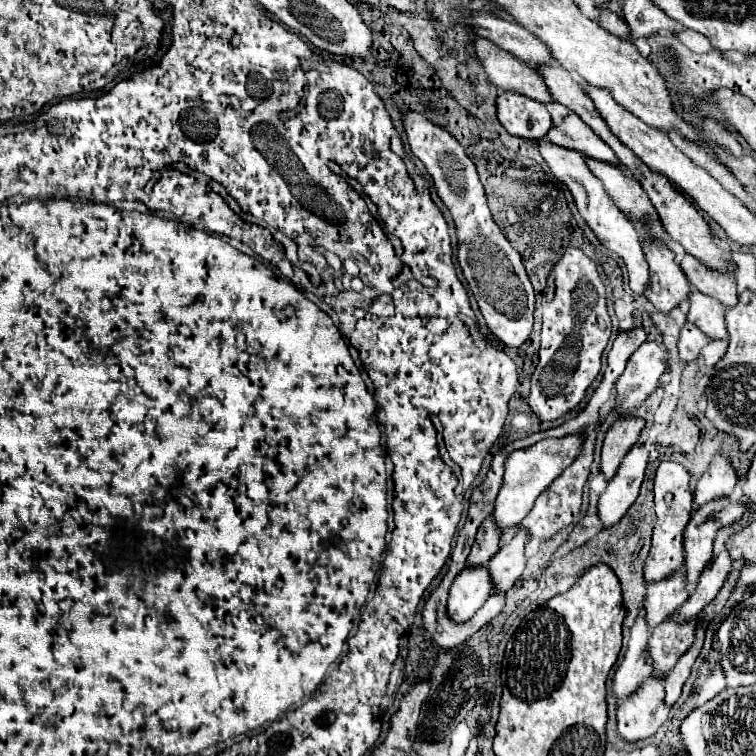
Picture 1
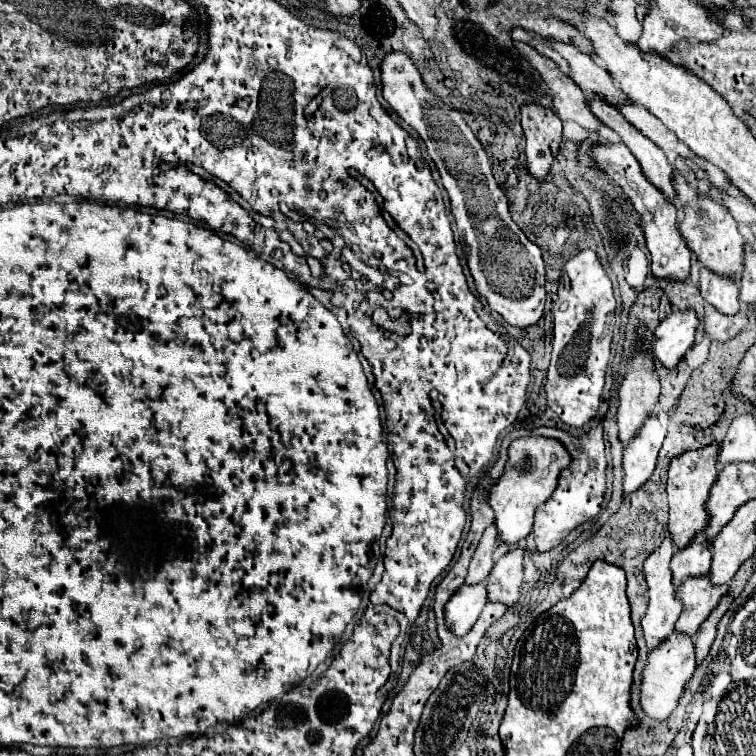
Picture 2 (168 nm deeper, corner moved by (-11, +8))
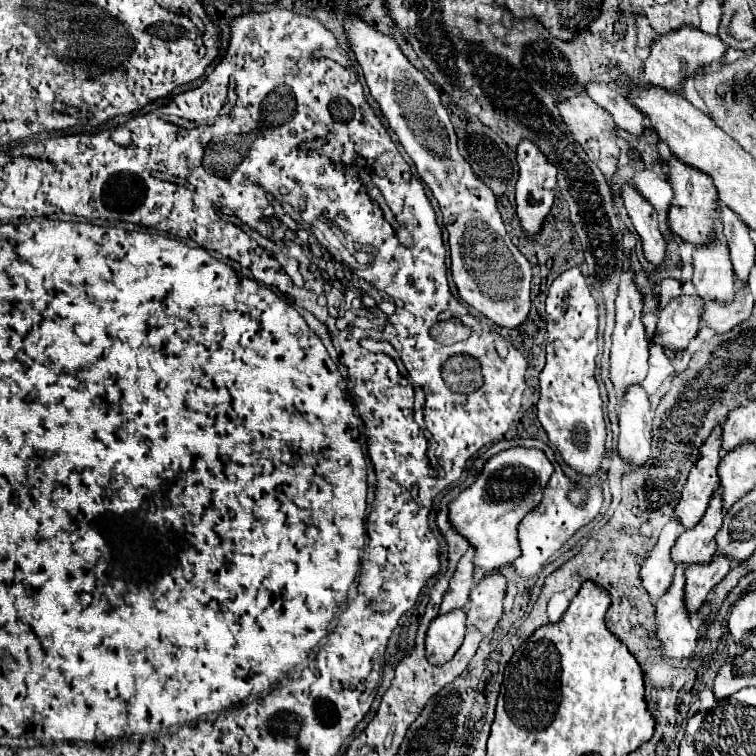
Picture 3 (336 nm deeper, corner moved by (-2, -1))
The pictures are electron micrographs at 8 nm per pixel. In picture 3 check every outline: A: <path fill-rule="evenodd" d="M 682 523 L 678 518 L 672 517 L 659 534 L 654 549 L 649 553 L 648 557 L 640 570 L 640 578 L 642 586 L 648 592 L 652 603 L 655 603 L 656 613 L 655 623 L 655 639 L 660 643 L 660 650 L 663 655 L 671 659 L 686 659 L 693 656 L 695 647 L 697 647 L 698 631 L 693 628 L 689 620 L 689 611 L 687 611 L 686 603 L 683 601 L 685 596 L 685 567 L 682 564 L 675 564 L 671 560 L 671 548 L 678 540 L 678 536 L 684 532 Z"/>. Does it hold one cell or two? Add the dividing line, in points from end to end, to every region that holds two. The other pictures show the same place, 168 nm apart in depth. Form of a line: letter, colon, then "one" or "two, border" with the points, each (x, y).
A: two, border (677, 565), (668, 589), (655, 603)

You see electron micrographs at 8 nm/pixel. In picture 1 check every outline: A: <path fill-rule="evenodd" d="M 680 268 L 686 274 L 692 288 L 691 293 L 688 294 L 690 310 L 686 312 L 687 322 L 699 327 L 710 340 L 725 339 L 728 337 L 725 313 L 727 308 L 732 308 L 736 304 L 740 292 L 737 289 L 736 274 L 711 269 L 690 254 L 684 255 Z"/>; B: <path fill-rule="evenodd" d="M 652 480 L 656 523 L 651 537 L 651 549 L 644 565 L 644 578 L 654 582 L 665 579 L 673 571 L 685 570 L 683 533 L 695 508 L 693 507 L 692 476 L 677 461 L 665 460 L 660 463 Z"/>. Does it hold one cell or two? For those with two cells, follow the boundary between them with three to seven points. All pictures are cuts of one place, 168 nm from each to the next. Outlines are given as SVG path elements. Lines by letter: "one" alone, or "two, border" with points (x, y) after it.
A: two, border (692, 289), (713, 296), (726, 308)
B: one

